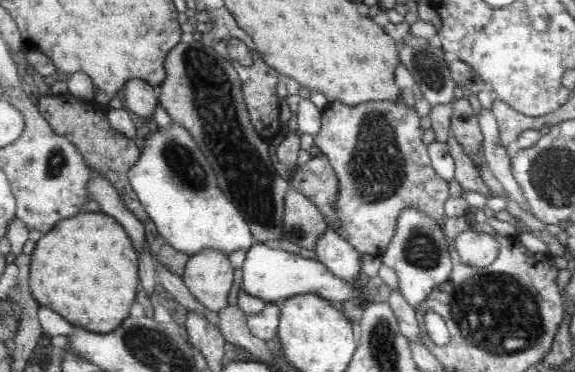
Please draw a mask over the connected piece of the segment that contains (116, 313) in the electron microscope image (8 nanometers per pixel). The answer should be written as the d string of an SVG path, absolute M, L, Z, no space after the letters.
M81 212L79 215L61 220L57 229L38 241L33 255L33 277L30 278L34 297L45 307L55 309L59 315L69 319L73 325L85 325L95 333L111 333L120 327L137 295L137 255L135 246L129 241L128 232L113 216L105 212Z

